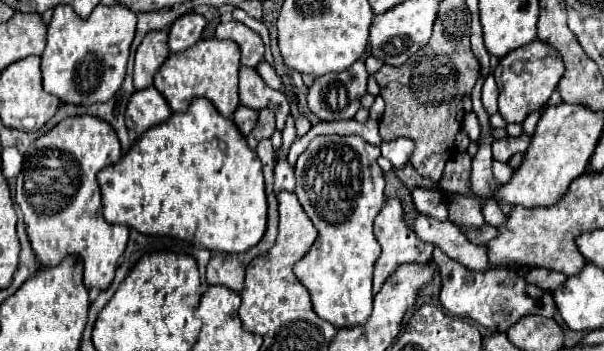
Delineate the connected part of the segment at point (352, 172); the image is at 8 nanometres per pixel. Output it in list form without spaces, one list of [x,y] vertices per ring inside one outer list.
[[[317,135],[309,143],[309,147],[299,155],[295,165],[295,175],[293,175],[293,167],[287,161],[279,161],[275,165],[275,185],[273,185],[275,195],[279,195],[281,191],[295,189],[301,207],[319,229],[319,237],[313,243],[313,247],[305,253],[301,261],[297,261],[295,275],[305,287],[309,287],[315,313],[319,313],[321,319],[333,323],[339,329],[365,323],[373,307],[371,271],[381,251],[373,233],[373,219],[377,217],[377,213],[385,203],[385,193],[383,193],[385,177],[377,165],[379,155],[381,155],[379,147],[365,143],[357,135]]]

